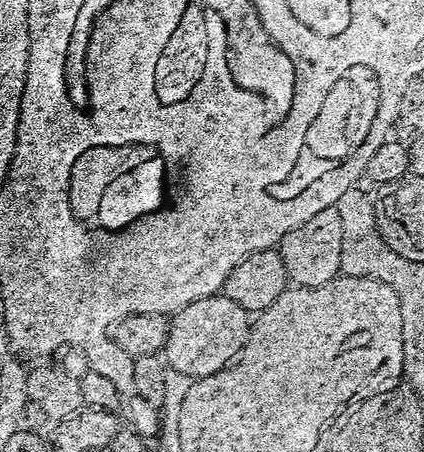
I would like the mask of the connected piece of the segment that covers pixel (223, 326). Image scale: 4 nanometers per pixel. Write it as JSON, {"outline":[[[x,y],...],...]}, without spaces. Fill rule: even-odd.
{"outline":[[[223,293],[206,300],[194,300],[178,313],[171,315],[172,328],[166,347],[166,362],[173,371],[189,374],[189,379],[199,380],[217,374],[232,365],[248,342],[250,329],[249,311],[243,310]]]}

